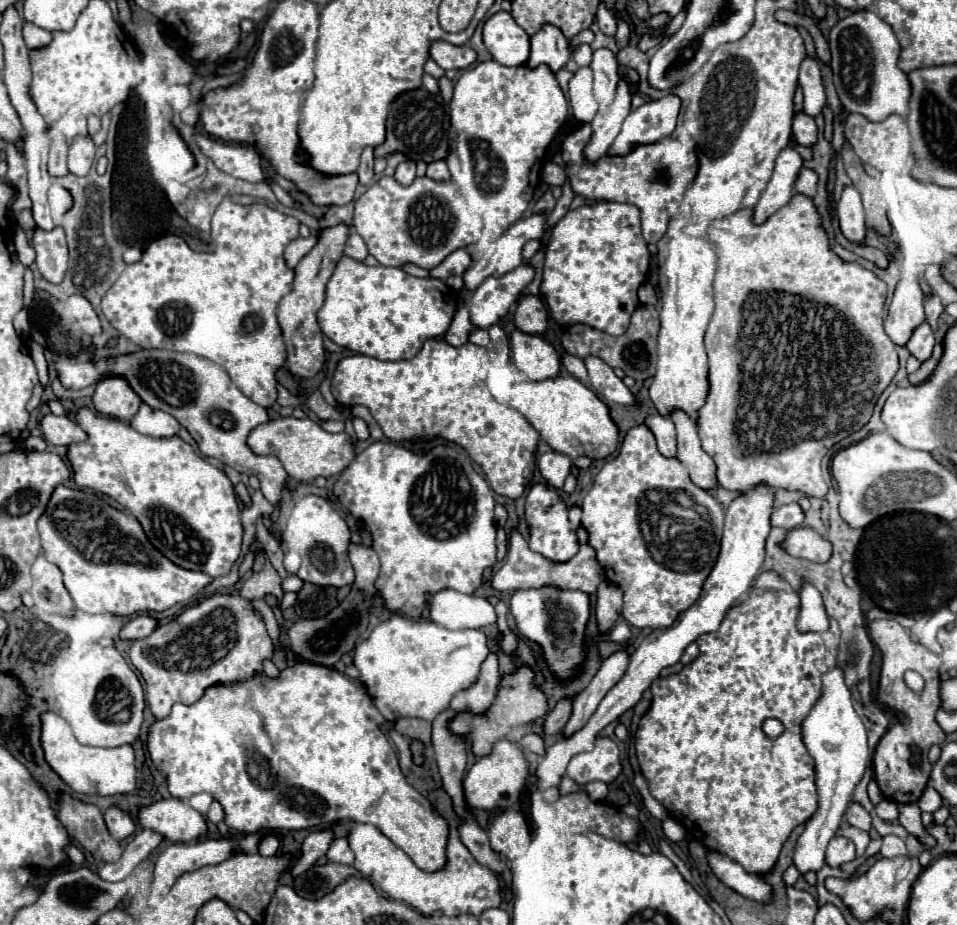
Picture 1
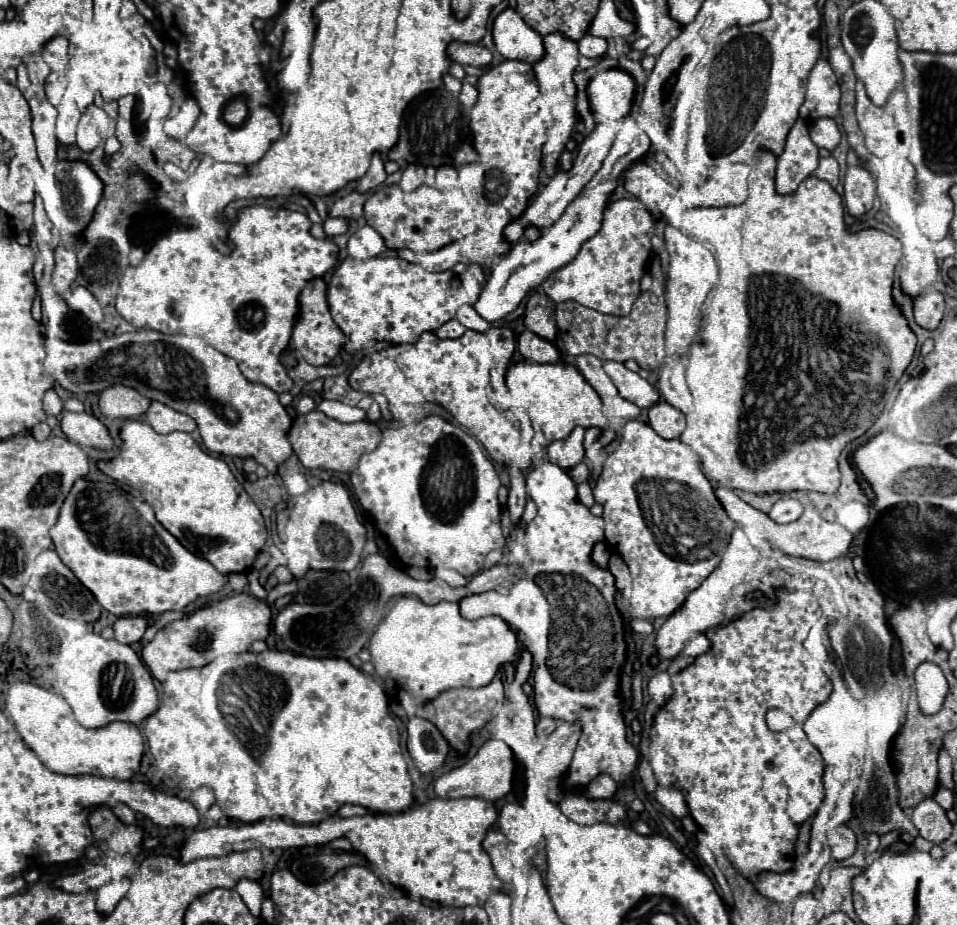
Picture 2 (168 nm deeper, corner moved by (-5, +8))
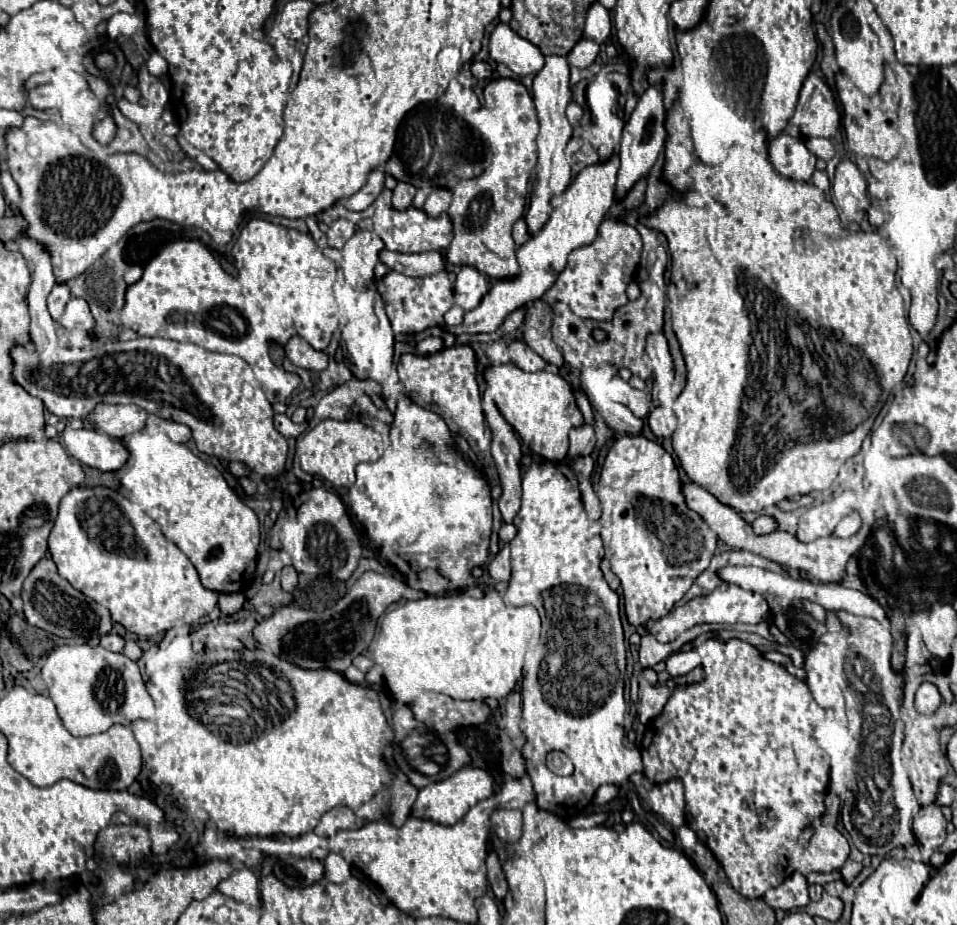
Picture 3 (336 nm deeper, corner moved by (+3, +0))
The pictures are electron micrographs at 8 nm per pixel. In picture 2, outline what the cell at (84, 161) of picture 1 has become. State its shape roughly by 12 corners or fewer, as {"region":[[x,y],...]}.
{"region":[[91,104],[79,120],[77,146],[95,150],[111,118]]}

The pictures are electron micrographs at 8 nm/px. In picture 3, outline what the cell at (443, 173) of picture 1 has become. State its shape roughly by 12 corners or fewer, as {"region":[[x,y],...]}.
{"region":[[449,188],[431,190],[423,210],[429,216],[447,212]]}

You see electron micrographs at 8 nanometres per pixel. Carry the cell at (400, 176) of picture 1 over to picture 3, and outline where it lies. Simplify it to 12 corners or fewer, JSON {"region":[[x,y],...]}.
{"region":[[399,182],[393,190],[393,208],[413,204],[415,186]]}

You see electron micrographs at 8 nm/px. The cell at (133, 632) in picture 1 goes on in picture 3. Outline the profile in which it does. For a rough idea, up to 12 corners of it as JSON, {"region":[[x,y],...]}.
{"region":[[105,634],[101,646],[111,652],[121,652],[125,638],[119,634]]}

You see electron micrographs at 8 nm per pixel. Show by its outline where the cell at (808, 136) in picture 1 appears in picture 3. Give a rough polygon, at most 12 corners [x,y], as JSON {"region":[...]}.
{"region":[[809,138],[807,148],[829,162],[835,146],[829,138]]}

